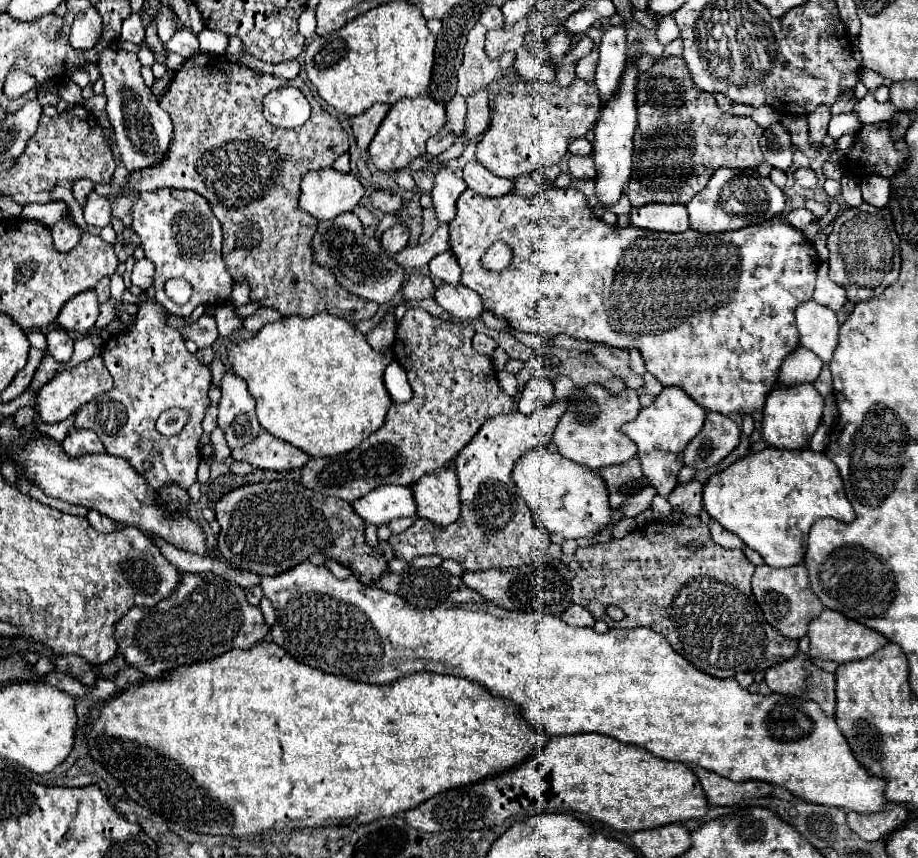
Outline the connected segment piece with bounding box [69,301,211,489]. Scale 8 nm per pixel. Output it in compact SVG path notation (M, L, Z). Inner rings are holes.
M147 301L139 307L131 331L109 337L109 341L103 345L101 357L115 379L115 387L99 395L95 401L83 405L83 409L75 413L75 423L69 431L95 431L107 453L127 459L153 489L161 489L163 485L179 485L181 489L189 489L197 481L197 467L201 463L201 419L207 405L211 405L207 395L211 385L209 367L185 349L181 333L167 325L167 311L155 301ZM175 405L189 409L191 419L179 435L165 437L155 429L155 421L163 411Z

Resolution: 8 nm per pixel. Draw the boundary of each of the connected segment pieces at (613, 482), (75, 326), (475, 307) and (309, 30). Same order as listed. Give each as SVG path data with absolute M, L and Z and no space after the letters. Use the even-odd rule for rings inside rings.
M637 457L623 465L611 465L607 469L601 469L599 473L607 483L609 503L613 509L619 509L627 497L639 493L643 487L649 485L649 481L643 477Z
M83 291L77 297L71 297L63 309L59 311L59 317L55 323L65 331L77 331L87 333L99 317L99 303L95 291Z
M441 283L433 291L433 299L439 307L443 307L459 321L477 319L483 313L483 305L479 305L479 295L471 293L471 289L465 289L463 285Z
M307 7L299 17L299 31L305 35L305 39L311 39L315 35L315 9Z

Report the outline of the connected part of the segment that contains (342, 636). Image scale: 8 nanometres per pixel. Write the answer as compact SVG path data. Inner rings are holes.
M303 561L275 577L261 577L261 589L265 593L265 597L271 601L275 613L277 613L277 621L271 627L271 637L273 641L283 647L291 657L295 657L297 661L333 673L333 675L345 675L347 679L355 679L361 683L375 683L375 685L383 685L383 683L393 683L399 677L405 677L409 673L417 673L417 671L431 671L431 673L443 673L443 675L455 675L455 677L465 677L469 681L481 683L483 687L487 687L491 693L501 695L511 699L523 713L523 717L531 723L543 725L545 731L549 735L577 735L577 733L601 733L607 737L613 737L617 741L623 743L633 743L633 745L641 745L647 751L651 751L653 755L665 759L665 761L679 761L685 765L699 765L707 771L713 771L721 777L727 777L731 781L765 781L765 783L773 783L773 785L781 785L787 791L791 791L795 797L807 801L807 803L817 803L817 805L831 805L831 807L841 807L845 811L855 811L855 813L877 813L883 811L887 807L887 799L885 799L885 787L887 781L871 775L853 755L847 739L843 737L841 729L835 723L835 717L829 717L821 711L821 707L815 701L803 701L803 699L795 699L795 697L787 697L787 695L755 695L749 693L747 689L743 689L735 679L717 679L711 677L707 673L701 673L699 669L695 669L687 659L679 657L679 653L675 653L675 649L669 645L667 639L661 637L661 633L647 629L647 627L639 627L639 629L609 629L607 633L597 633L595 629L579 629L579 627L571 627L567 625L560 617L541 613L541 611L507 611L503 607L497 607L493 603L443 603L437 605L433 609L425 609L425 607L415 607L407 601L401 601L399 595L391 595L379 587L367 587L363 583L359 583L353 575L349 579L337 579L325 565L313 565L311 561Z

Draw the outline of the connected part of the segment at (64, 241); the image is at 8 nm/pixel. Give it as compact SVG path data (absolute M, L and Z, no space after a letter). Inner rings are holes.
M65 219L57 221L51 227L51 233L53 233L53 243L57 251L71 251L81 239L81 229L75 223L65 221Z

